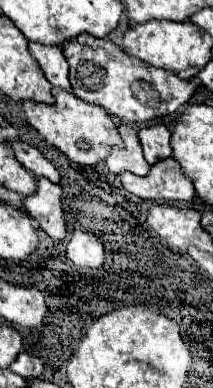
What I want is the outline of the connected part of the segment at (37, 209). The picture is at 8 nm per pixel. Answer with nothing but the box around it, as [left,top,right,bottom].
[24,177,66,241]

